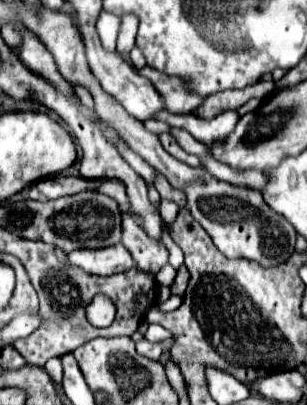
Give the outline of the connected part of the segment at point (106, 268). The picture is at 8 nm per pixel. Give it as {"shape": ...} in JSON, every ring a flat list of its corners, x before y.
{"shape":[[117,244,115,248,103,248,103,250,101,248,75,250,69,254,69,262,73,266,79,266,99,276,111,276,111,274,119,274,135,268,135,260,131,258,131,252,123,244]]}

